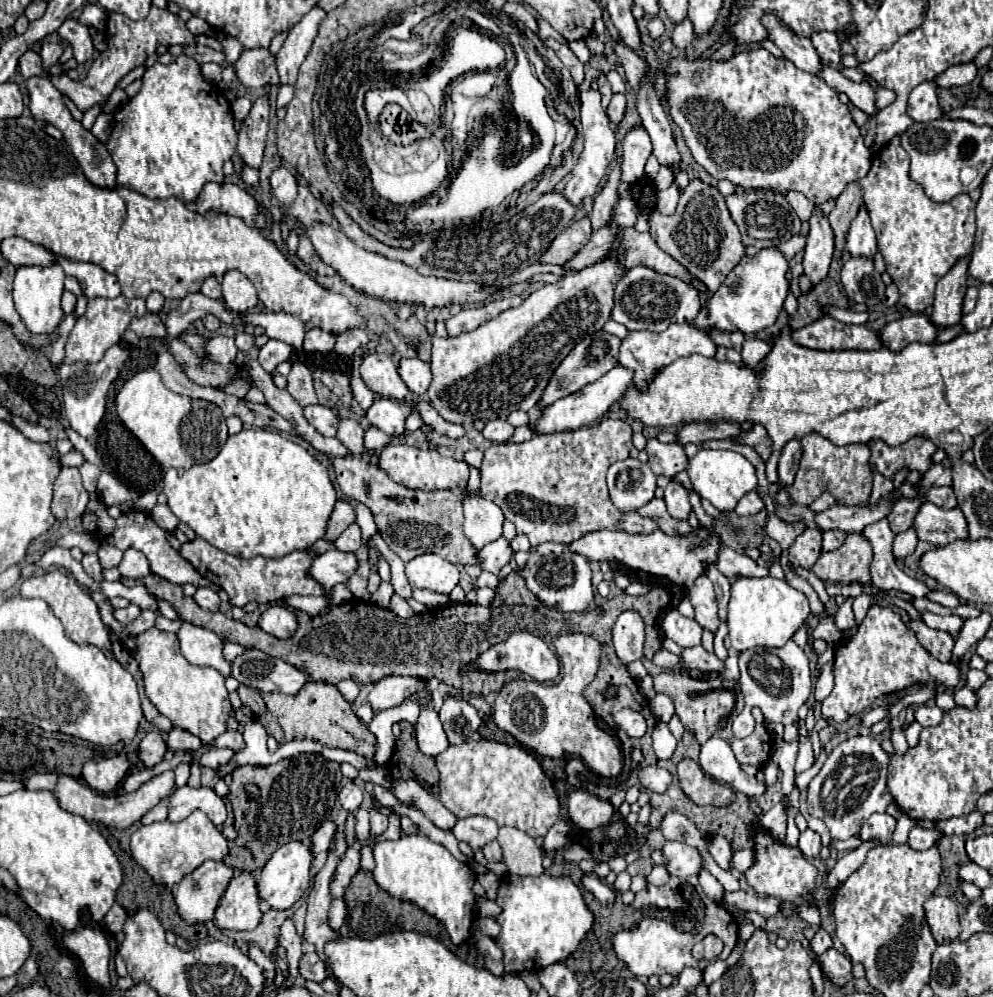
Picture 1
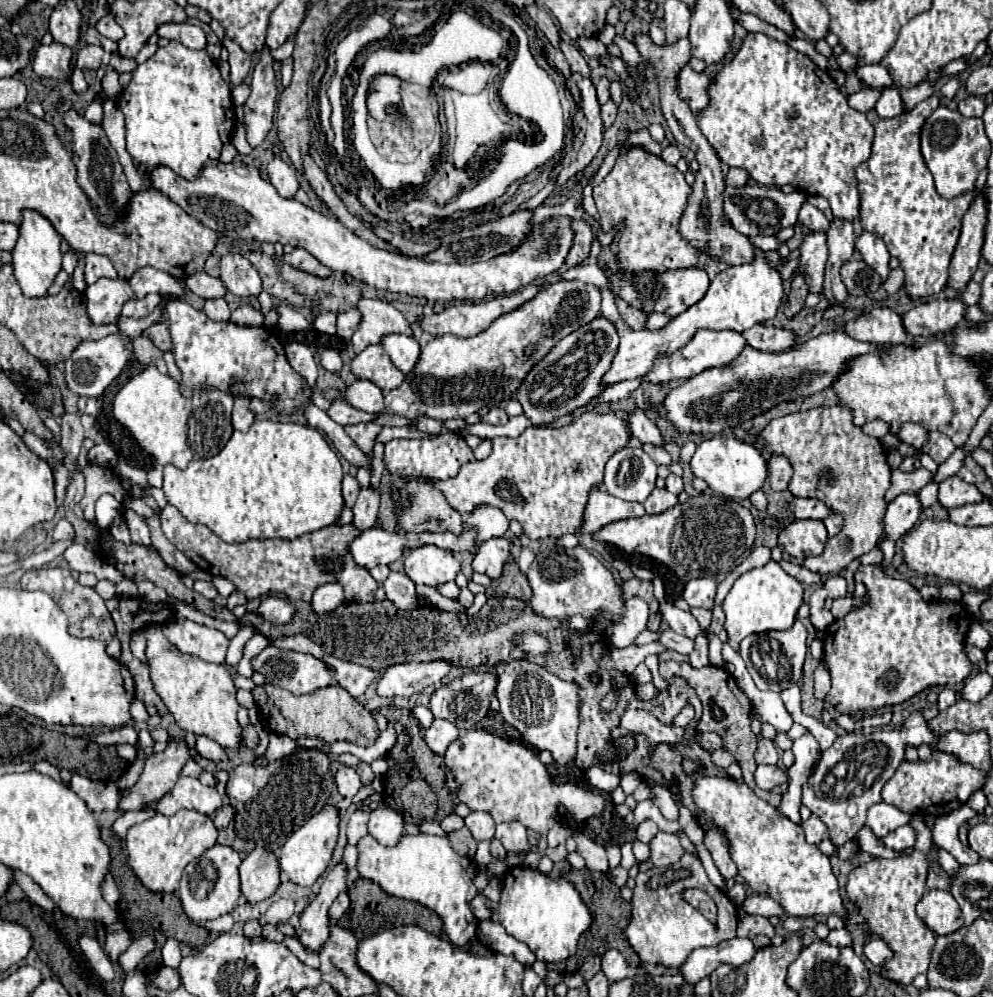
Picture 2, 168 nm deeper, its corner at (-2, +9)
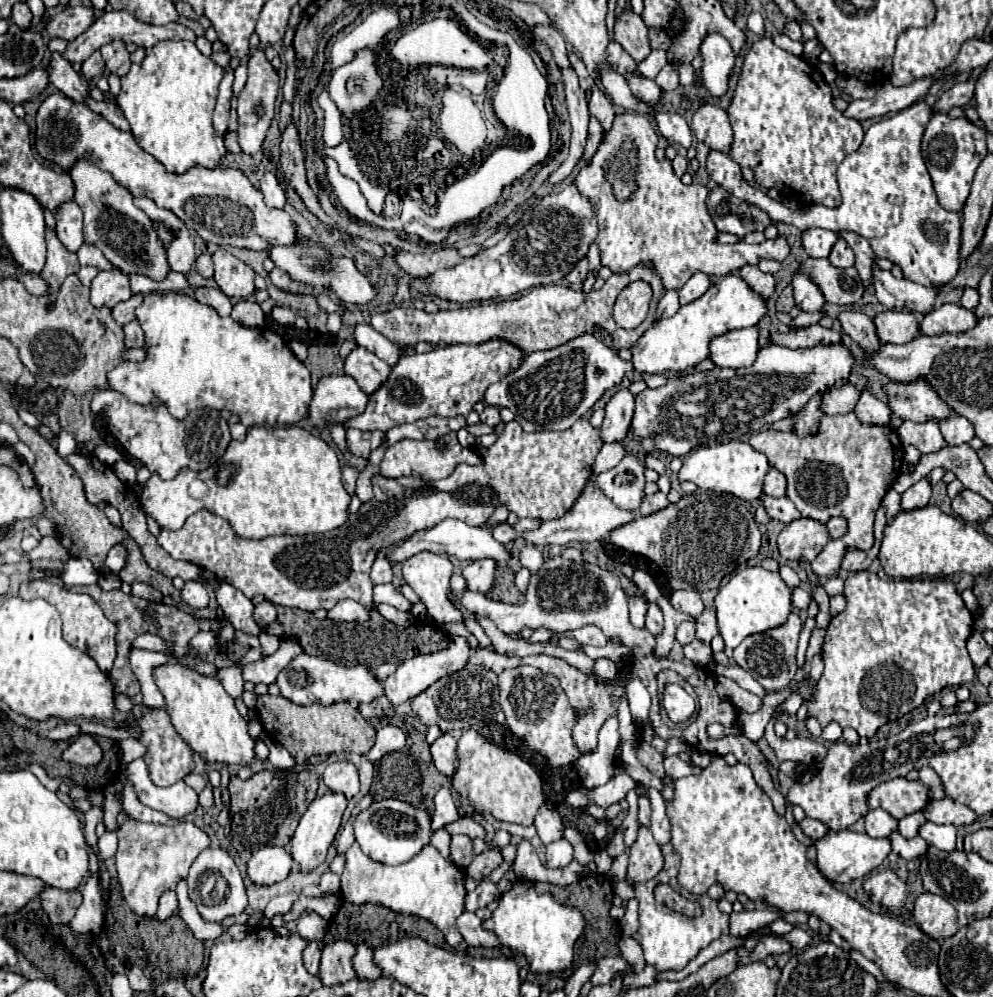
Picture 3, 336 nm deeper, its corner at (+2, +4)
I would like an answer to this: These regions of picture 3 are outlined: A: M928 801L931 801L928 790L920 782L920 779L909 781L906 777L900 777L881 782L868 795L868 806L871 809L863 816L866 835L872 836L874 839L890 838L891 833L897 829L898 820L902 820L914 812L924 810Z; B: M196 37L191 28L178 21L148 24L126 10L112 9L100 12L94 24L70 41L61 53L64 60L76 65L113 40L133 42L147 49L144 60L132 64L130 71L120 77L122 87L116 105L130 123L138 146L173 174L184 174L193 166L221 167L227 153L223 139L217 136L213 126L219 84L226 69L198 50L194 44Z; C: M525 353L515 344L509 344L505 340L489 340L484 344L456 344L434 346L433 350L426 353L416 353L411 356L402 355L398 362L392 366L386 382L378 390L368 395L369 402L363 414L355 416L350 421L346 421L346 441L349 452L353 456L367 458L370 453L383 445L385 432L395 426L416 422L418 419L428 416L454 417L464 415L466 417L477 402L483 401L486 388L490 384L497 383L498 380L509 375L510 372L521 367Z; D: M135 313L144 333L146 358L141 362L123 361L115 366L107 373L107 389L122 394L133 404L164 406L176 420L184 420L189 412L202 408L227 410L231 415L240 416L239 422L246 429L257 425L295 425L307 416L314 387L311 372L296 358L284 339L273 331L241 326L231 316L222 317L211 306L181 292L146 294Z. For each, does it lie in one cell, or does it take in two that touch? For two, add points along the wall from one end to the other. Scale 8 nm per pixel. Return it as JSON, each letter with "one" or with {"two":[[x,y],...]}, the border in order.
{"A":{"two":[[871,809],[881,807],[897,820]]},"B":{"two":[[193,42],[190,39],[160,39],[146,48]]},"C":{"two":[[346,429],[348,427],[356,427],[370,431],[380,430],[384,433]]},"D":"one"}

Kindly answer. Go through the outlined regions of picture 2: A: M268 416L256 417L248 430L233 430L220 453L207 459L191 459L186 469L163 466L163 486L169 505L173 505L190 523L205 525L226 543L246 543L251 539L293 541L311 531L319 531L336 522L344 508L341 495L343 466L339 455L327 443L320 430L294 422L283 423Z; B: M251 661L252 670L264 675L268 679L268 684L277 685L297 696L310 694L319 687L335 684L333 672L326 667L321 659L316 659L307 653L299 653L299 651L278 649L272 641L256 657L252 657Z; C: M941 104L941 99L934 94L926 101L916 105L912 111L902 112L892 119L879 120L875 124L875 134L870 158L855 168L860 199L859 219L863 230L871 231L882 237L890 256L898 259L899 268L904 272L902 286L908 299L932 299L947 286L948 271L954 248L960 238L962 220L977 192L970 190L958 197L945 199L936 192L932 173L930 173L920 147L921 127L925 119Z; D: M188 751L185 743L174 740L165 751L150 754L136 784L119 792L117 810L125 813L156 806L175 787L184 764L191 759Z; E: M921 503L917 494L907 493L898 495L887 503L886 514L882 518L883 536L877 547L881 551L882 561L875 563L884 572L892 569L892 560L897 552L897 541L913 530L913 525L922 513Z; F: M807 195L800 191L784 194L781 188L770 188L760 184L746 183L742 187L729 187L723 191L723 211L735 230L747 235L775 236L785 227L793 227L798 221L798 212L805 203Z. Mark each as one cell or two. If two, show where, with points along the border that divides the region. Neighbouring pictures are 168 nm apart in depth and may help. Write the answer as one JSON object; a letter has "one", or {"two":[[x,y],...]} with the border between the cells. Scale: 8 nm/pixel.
{"A":"one","B":"one","C":"one","D":"one","E":"one","F":"one"}

